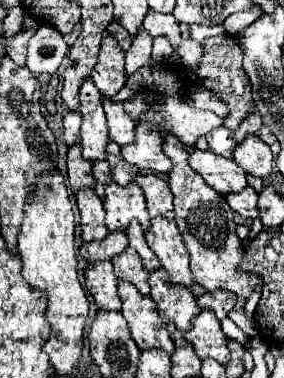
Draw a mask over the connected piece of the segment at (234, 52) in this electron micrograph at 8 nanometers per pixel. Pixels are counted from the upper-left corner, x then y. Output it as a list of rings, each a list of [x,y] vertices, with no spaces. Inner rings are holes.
[[[214,36],[214,38],[206,38],[202,42],[202,58],[198,62],[198,70],[194,72],[194,76],[198,78],[200,86],[208,88],[210,92],[214,92],[222,102],[226,102],[228,106],[228,116],[224,120],[224,126],[235,130],[242,120],[255,111],[255,104],[252,100],[250,92],[250,80],[248,76],[242,72],[242,52],[240,46],[236,44],[234,36]]]

